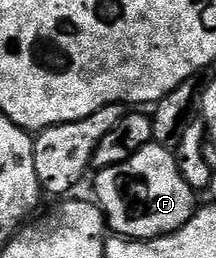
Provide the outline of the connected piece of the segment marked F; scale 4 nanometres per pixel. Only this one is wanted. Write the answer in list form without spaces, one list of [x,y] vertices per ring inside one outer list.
[[[151,142],[138,149],[130,161],[95,172],[95,202],[104,213],[109,232],[126,239],[157,239],[172,235],[192,220],[198,210],[197,192],[182,177],[176,156],[169,148]]]

